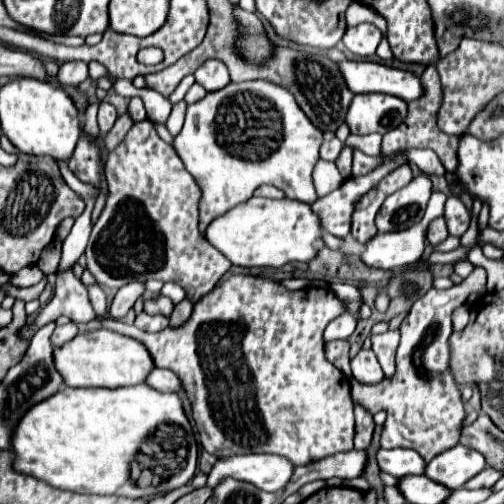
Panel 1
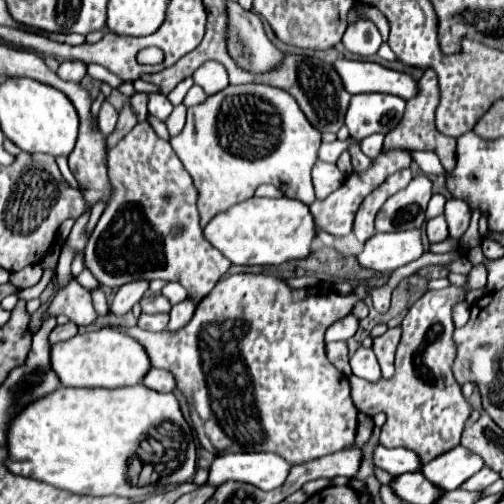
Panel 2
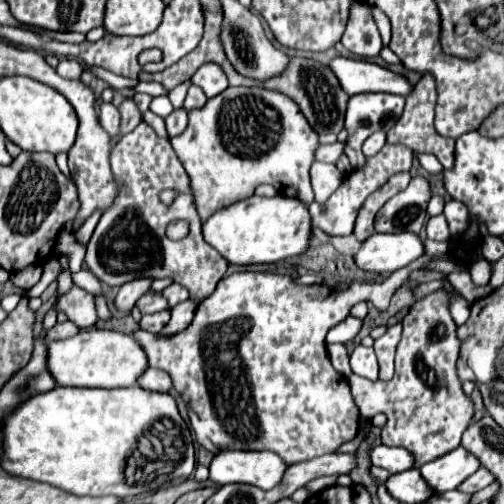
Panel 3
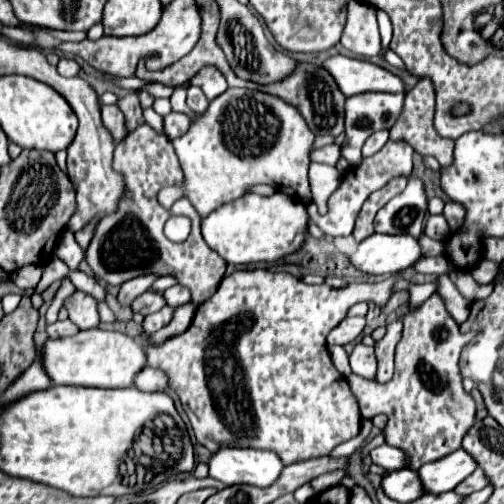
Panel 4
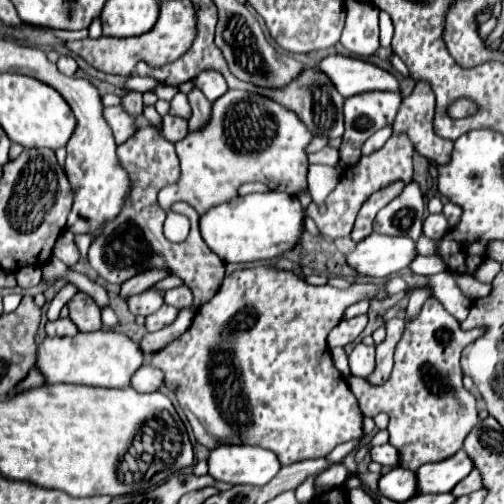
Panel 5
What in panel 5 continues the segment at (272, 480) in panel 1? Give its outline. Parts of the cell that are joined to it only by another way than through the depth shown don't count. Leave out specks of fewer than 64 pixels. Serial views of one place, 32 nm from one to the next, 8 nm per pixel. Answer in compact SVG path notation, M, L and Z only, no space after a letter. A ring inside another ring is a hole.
M218 446L208 458L210 476L228 484L268 484L282 468L274 452L248 446Z

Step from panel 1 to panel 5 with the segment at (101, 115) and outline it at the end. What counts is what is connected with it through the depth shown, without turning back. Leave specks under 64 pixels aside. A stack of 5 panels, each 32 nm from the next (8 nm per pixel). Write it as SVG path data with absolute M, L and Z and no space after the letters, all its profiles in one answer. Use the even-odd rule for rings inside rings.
M120 106L104 108L104 120L106 120L108 126L112 128L114 138L116 138L116 144L122 144L124 140L128 140L128 136L134 134L132 118L130 118Z

